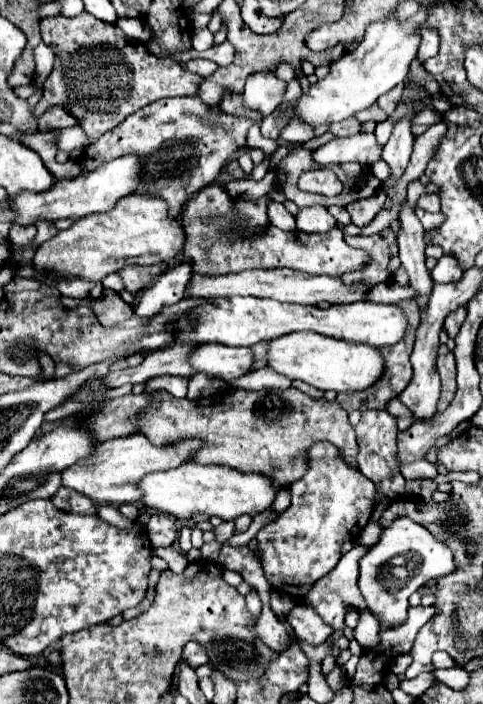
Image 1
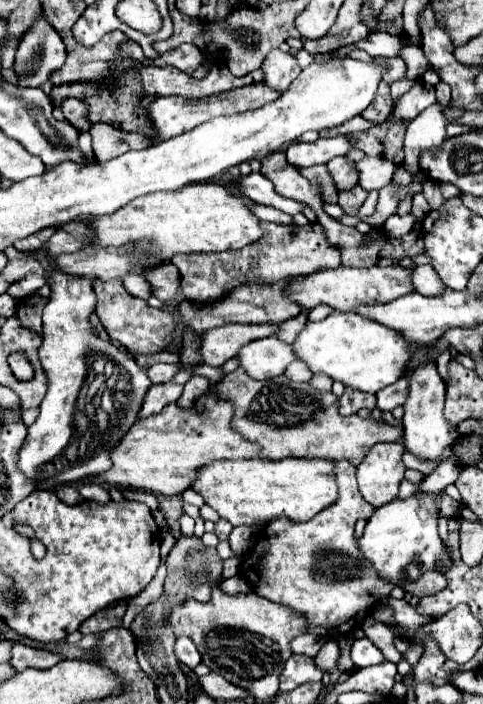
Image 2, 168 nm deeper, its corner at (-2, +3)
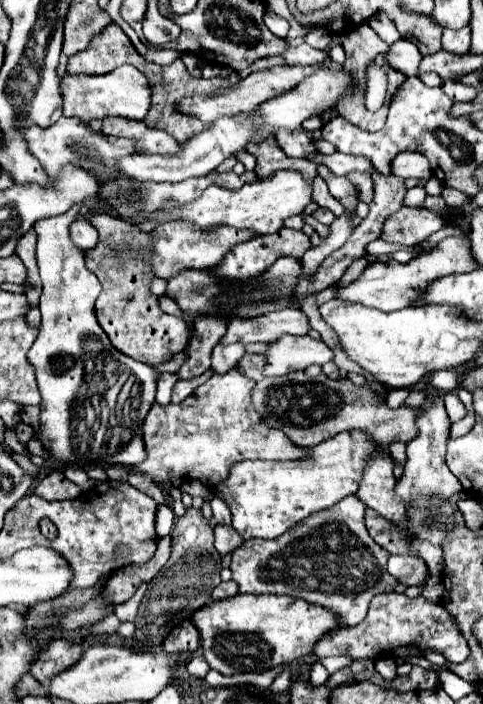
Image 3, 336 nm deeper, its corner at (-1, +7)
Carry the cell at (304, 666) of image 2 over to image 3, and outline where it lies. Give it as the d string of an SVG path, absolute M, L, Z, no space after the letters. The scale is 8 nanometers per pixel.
M317 661L313 664L313 669L311 670L310 681L315 686L323 685L330 677L328 671L323 667L323 665Z

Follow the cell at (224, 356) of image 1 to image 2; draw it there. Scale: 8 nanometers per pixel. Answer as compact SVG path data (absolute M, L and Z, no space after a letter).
M266 337L266 339L256 339L248 343L238 353L238 359L240 359L240 365L254 379L278 377L286 371L286 367L292 361L296 361L292 345L280 341L278 337Z

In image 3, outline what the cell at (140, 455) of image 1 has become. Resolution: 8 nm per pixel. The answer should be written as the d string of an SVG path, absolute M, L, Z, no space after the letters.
M231 369L225 375L213 373L179 405L169 403L163 407L153 403L143 425L147 459L133 469L157 481L187 477L213 487L227 477L233 463L243 459L287 461L305 457L305 449L297 449L281 429L269 429L263 425L261 415L255 413L251 405L253 387L255 381L247 379L237 369Z

